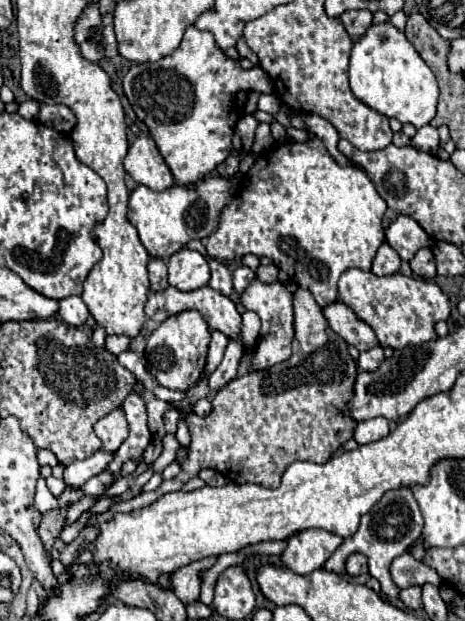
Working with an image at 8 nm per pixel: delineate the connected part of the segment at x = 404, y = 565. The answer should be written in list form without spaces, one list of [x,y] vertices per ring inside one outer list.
[[[405,552],[405,554],[401,554],[393,560],[391,576],[393,576],[393,582],[399,588],[407,588],[407,586],[415,586],[415,584],[419,584],[419,586],[423,586],[423,584],[433,584],[433,586],[443,584],[443,580],[437,576],[437,572],[433,568],[415,560],[409,552]]]

